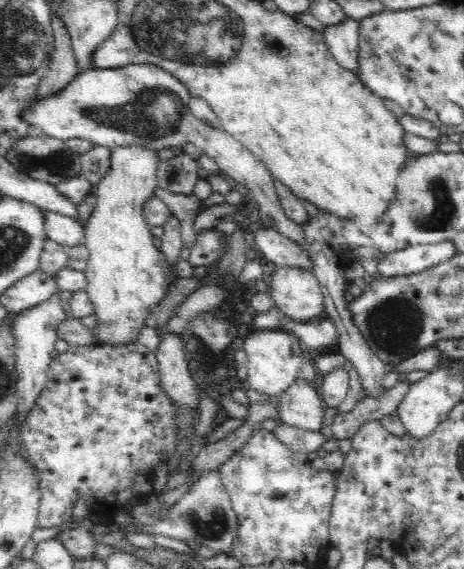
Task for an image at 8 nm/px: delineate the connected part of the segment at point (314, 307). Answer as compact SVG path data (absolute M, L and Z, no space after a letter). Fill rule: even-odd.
M277 266L271 275L270 292L274 307L294 322L307 323L324 308L318 279L303 268Z

